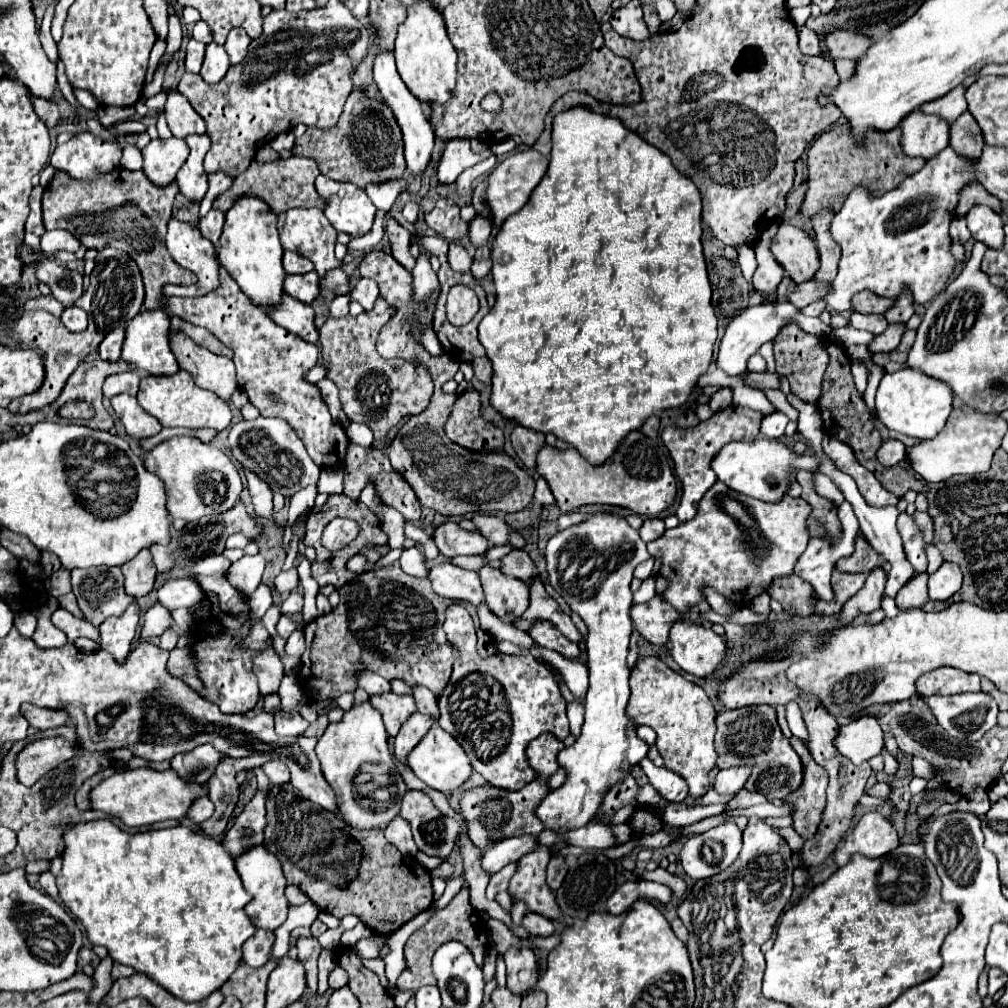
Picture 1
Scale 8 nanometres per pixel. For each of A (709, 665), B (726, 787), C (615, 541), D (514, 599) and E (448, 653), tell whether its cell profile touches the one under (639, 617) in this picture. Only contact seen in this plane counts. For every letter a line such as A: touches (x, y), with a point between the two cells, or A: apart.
A: touches (672, 626)
B: apart
C: touches (629, 614)
D: apart
E: apart

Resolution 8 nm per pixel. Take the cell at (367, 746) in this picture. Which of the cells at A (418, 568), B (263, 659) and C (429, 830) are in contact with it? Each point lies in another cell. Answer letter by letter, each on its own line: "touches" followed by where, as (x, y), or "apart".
A: apart
B: apart
C: touches (401, 802)

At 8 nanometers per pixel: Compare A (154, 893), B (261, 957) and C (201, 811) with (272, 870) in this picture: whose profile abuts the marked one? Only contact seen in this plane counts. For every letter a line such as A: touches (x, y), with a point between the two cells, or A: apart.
A: touches (247, 892)
B: touches (266, 929)
C: apart

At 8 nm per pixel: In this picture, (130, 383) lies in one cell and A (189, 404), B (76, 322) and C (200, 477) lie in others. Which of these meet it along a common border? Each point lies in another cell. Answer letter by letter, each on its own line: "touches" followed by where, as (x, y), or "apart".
A: touches (139, 384)
B: apart
C: apart

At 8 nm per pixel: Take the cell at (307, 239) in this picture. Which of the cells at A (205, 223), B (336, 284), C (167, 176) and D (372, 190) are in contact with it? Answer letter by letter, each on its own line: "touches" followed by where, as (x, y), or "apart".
A: apart
B: touches (328, 270)
C: apart
D: apart

